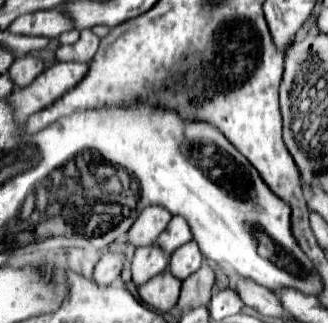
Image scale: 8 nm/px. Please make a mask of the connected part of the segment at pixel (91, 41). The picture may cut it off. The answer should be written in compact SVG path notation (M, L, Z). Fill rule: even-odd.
M82 30L78 42L70 46L58 46L56 60L58 62L90 62L98 50L100 38L92 30Z

